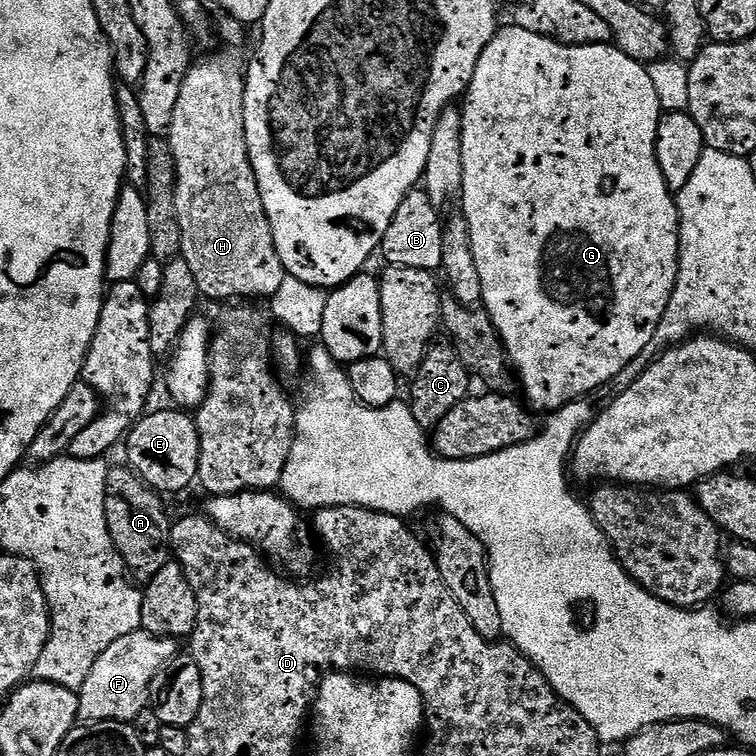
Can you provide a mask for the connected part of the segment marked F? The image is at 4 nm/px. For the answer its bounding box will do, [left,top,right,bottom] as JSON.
[78,630,177,724]

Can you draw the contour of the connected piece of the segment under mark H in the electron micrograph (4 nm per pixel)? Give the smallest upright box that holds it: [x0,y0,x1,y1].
[166,52,286,302]

